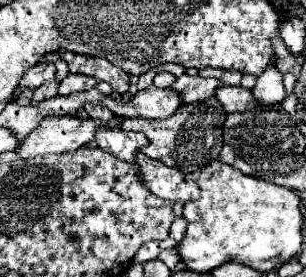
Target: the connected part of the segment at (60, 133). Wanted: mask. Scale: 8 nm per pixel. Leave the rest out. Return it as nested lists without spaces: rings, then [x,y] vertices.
[[[46,116],[42,124],[26,136],[18,152],[22,158],[36,154],[60,154],[74,152],[94,138],[98,122],[80,120],[78,116]]]

